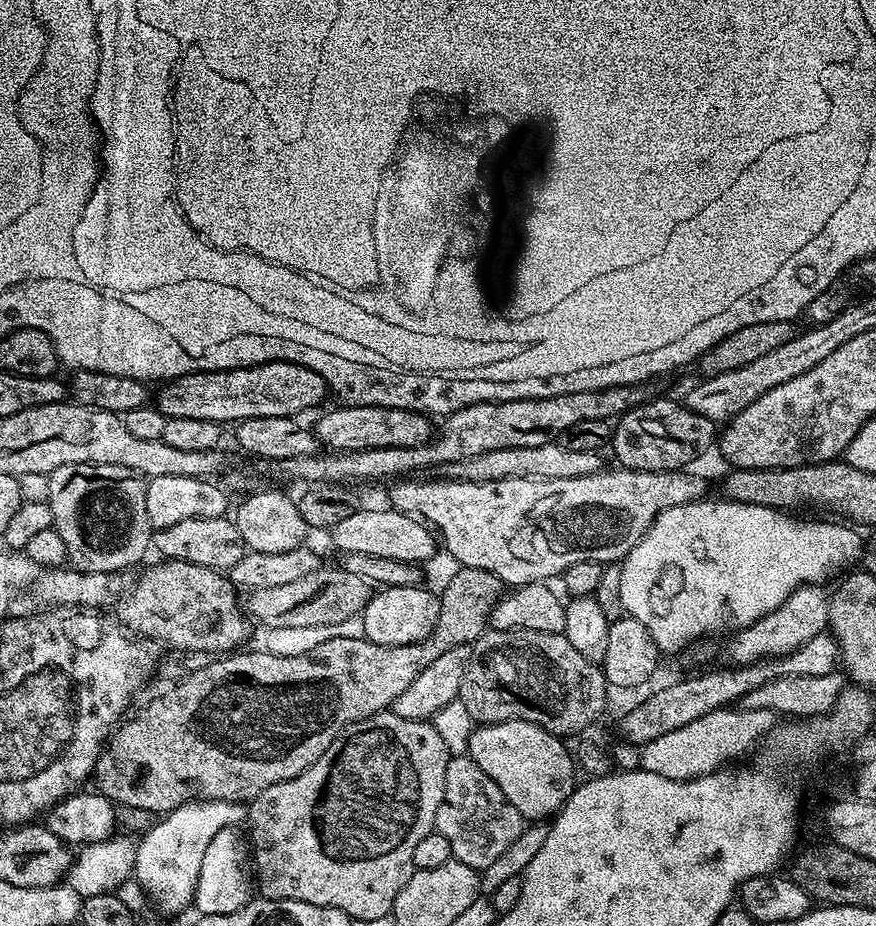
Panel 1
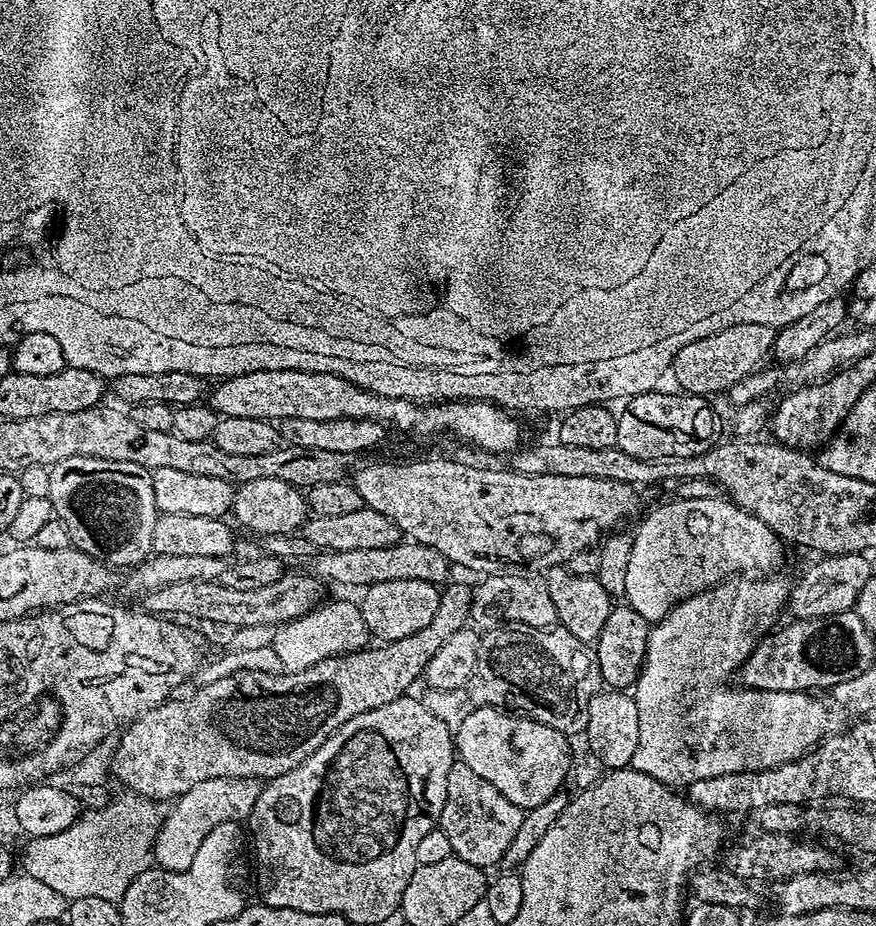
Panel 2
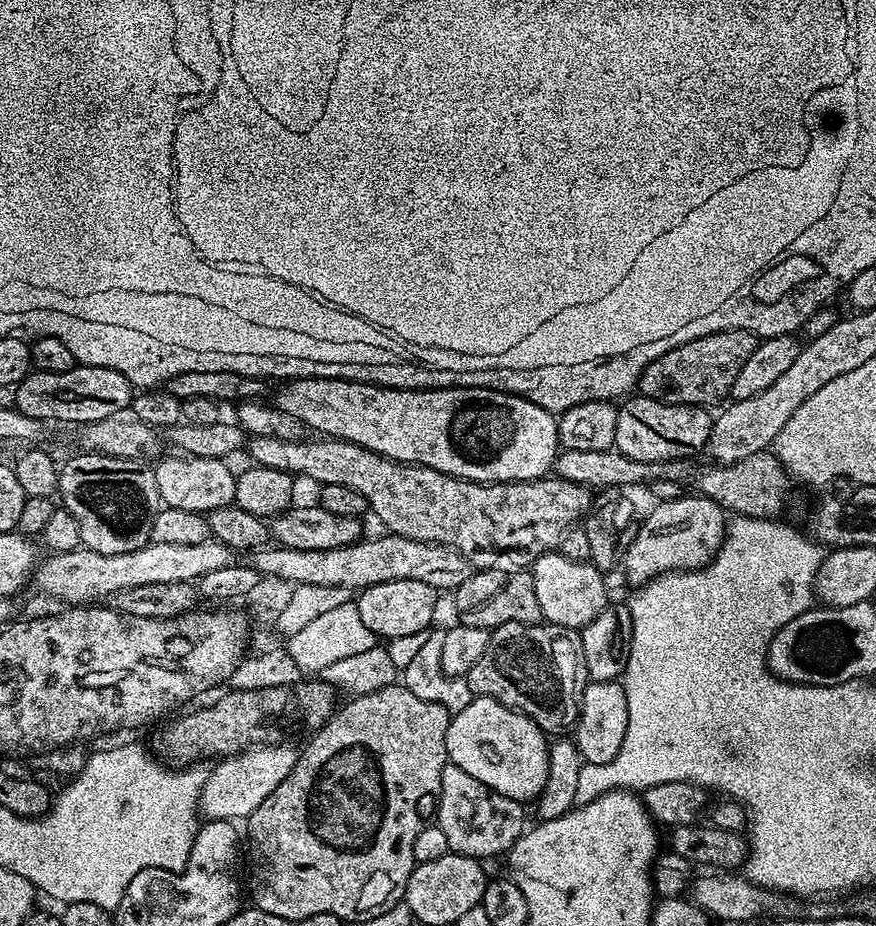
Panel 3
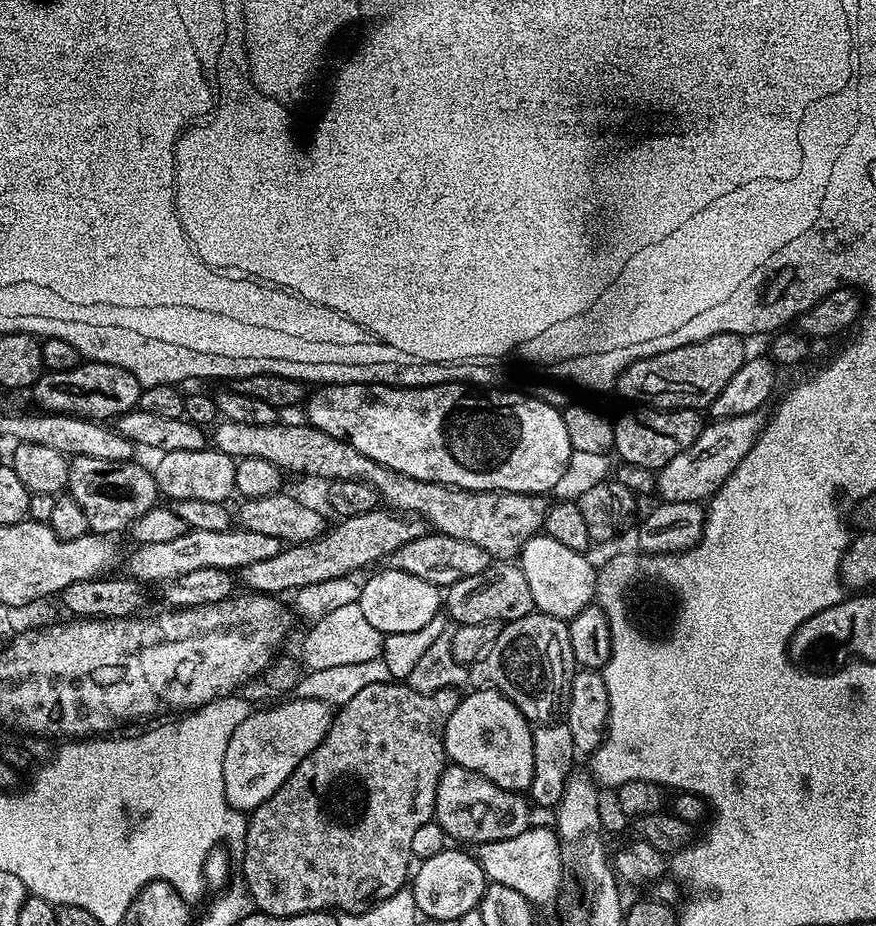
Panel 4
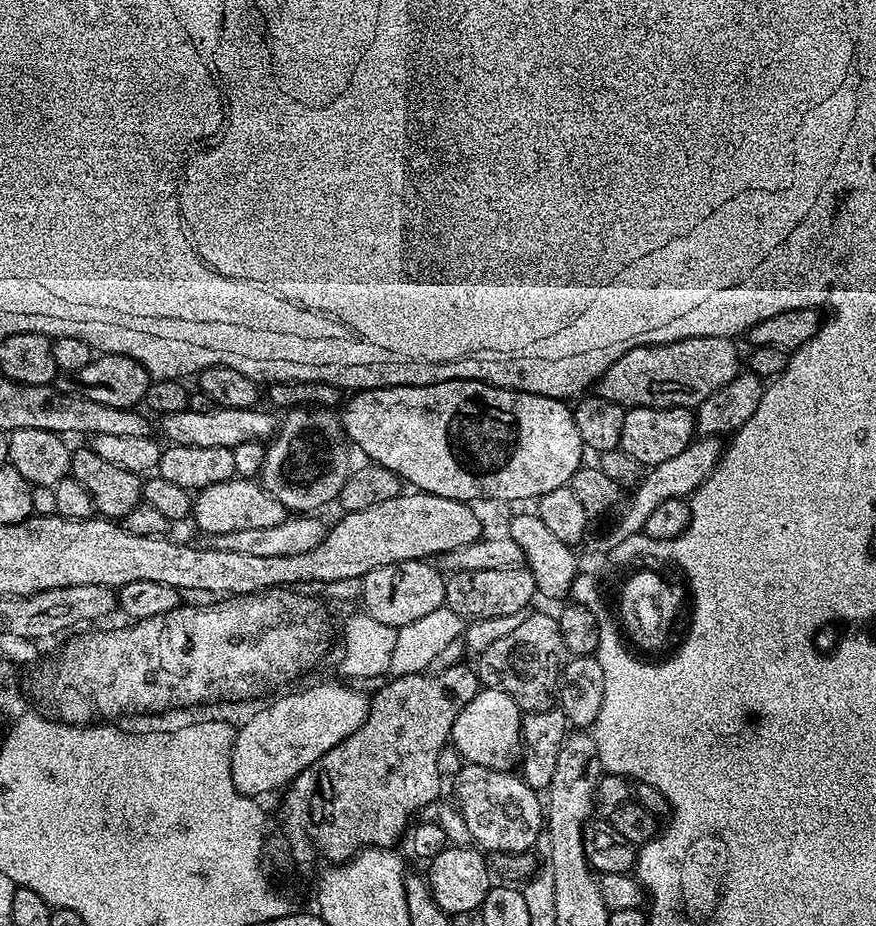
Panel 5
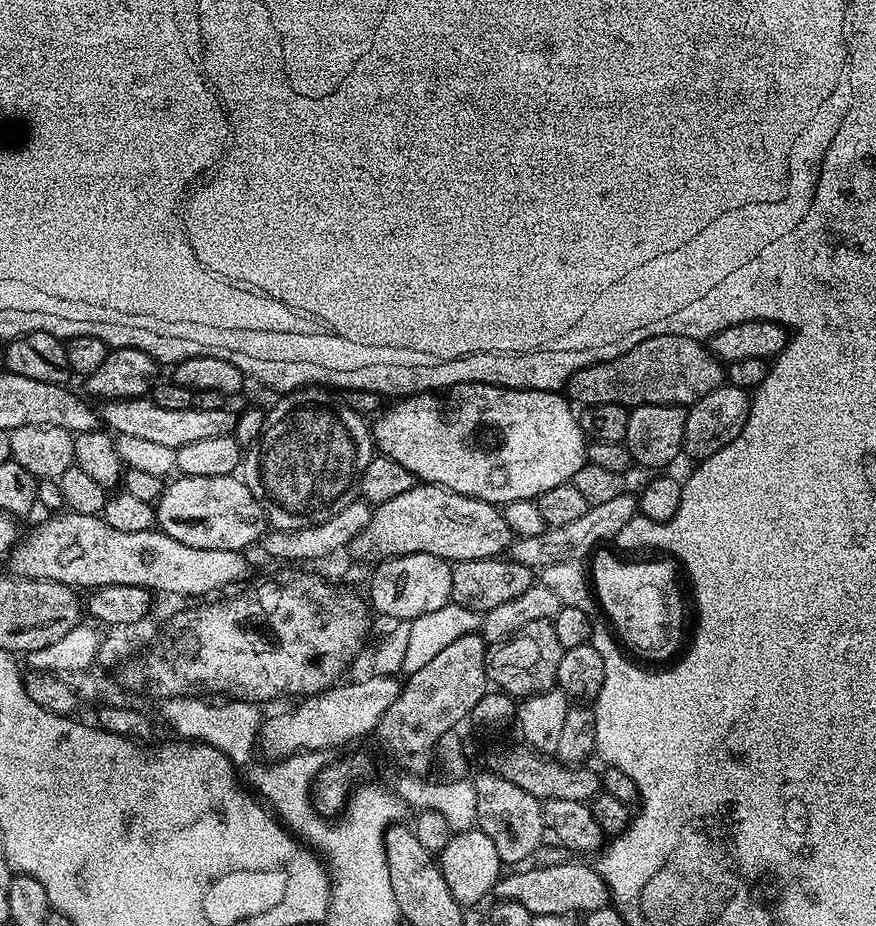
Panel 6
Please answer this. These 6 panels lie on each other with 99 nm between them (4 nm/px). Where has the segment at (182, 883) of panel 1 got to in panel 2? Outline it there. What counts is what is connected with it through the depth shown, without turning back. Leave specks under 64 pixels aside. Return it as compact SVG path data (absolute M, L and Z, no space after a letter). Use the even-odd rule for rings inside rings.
M210 778L206 782L198 782L198 786L190 786L183 796L171 805L172 813L163 817L156 832L156 843L152 845L151 855L155 863L171 872L181 872L194 862L194 854L198 854L198 846L202 846L202 838L214 830L222 822L247 821L254 810L254 802L258 802L261 781L227 780L226 778Z

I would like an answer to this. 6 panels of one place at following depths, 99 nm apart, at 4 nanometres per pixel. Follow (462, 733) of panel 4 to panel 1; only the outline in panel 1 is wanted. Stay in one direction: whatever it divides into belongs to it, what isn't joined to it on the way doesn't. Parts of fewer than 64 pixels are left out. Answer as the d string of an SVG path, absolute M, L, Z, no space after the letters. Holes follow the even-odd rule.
M507 720L501 724L476 726L469 740L467 755L482 766L490 778L494 778L514 810L521 812L528 822L544 822L555 817L568 801L568 795L578 780L578 765L569 745L534 722Z

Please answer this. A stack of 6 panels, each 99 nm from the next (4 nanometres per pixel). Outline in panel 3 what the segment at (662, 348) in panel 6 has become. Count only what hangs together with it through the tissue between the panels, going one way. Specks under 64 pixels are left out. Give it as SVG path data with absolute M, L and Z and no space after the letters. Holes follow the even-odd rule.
M726 328L722 332L686 340L684 345L666 350L666 354L654 358L654 362L644 367L638 385L639 395L667 404L713 406L731 393L734 378L738 378L738 370L742 370L742 362L754 354L757 343L757 337L741 328Z

